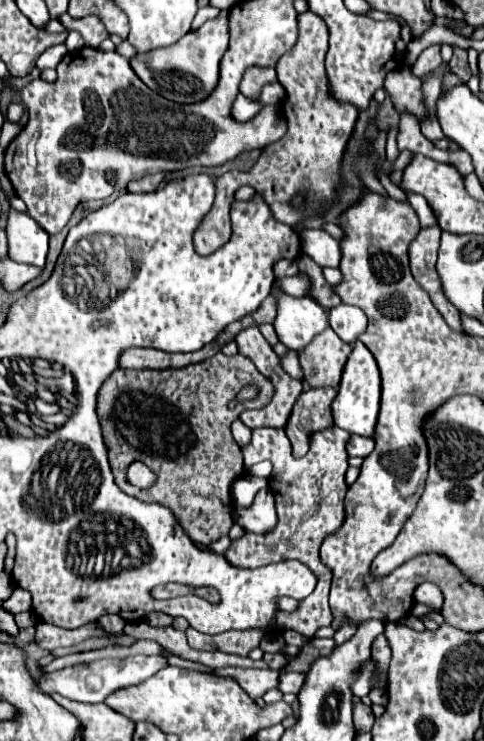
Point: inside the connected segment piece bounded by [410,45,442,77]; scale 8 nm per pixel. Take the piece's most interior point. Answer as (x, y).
(429, 59)

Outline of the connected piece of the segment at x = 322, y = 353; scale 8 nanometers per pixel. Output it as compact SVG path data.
M328 327L300 353L300 363L304 369L304 381L310 387L334 387L342 379L342 369L352 353L350 343L342 343L338 335Z

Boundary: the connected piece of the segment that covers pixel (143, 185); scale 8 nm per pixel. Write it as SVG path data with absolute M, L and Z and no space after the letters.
M154 175L154 177L144 177L144 179L138 179L138 181L130 181L130 185L126 189L130 193L150 193L150 191L158 189L162 177L164 175Z

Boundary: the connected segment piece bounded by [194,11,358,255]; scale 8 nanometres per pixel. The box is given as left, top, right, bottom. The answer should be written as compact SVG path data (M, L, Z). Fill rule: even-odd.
M310 11L300 13L298 23L300 23L298 43L290 53L284 54L276 65L278 81L284 86L287 94L281 103L281 114L286 119L288 133L280 141L268 145L262 151L252 171L248 173L228 171L218 177L214 207L204 217L202 225L194 235L194 247L200 255L208 255L216 251L220 245L224 245L230 239L230 209L234 203L234 193L241 186L248 184L254 187L256 193L264 197L274 217L286 225L300 223L306 215L314 215L314 211L324 201L330 201L334 197L342 151L354 129L358 109L334 101L334 97L330 97L330 85L326 81L326 69L324 69L324 55L328 49L326 23L316 13ZM230 173L232 173L232 181L230 181ZM296 193L300 195L308 193L300 211L294 211L290 207L290 199Z

